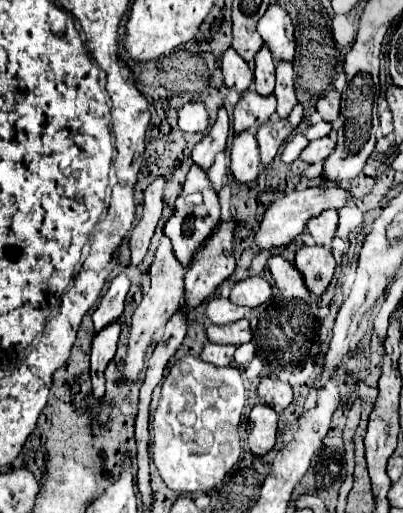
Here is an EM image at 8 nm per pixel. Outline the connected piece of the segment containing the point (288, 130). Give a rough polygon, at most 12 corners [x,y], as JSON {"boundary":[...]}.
{"boundary":[[298,104],[286,120],[258,130],[260,162],[272,166],[278,148],[302,120]]}

